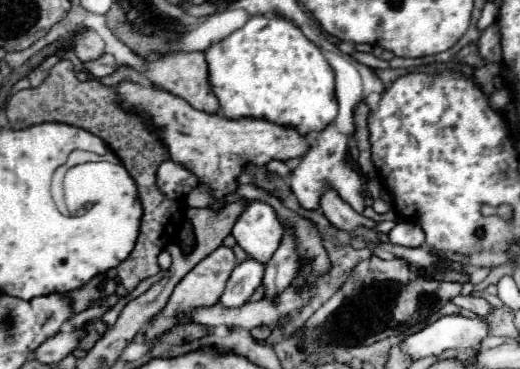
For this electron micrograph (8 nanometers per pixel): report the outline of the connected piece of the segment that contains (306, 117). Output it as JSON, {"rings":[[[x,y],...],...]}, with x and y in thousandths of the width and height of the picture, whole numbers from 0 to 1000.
{"rings":[[[483,46],[463,79],[398,138],[402,220],[440,322],[498,317],[537,339],[563,339],[579,366],[617,355],[648,317],[640,187],[617,133],[556,51]]]}

